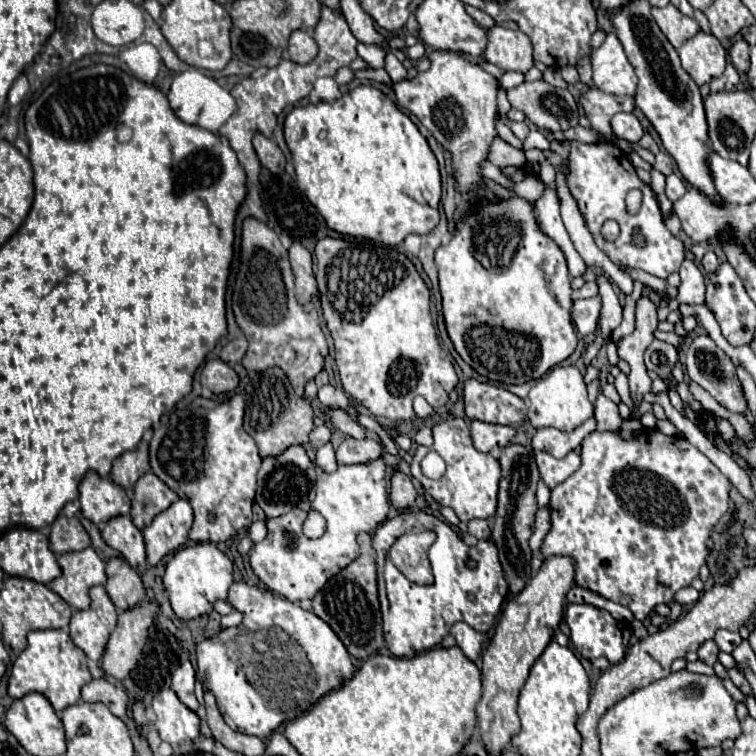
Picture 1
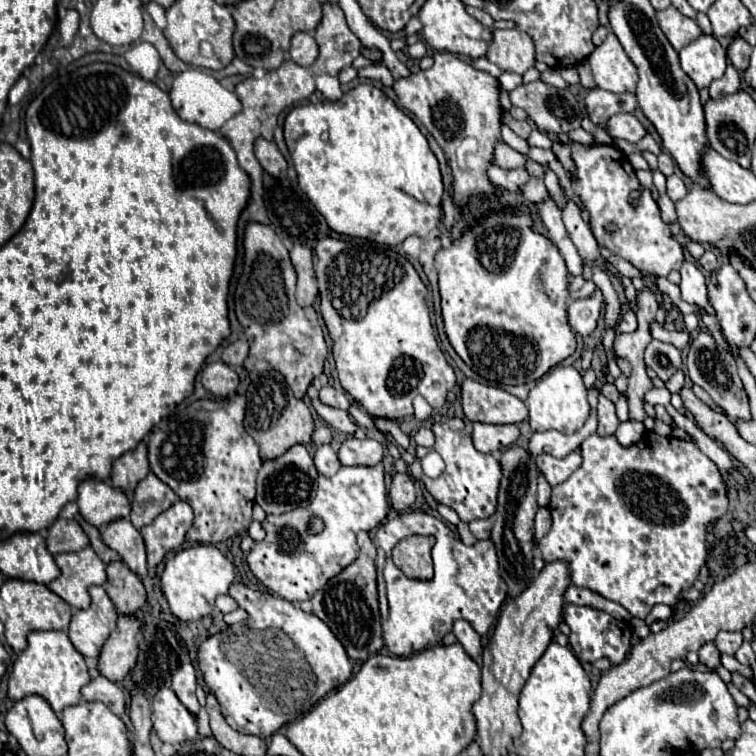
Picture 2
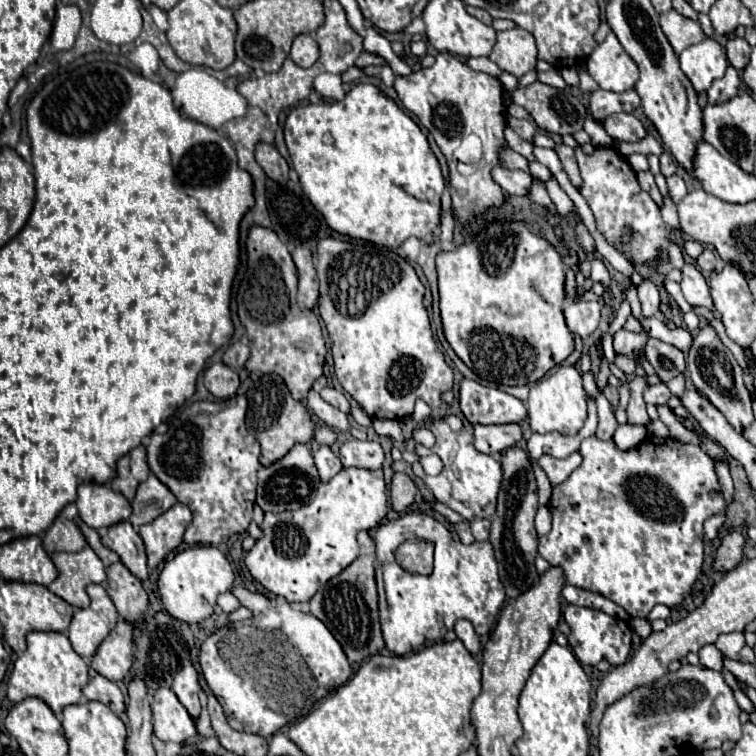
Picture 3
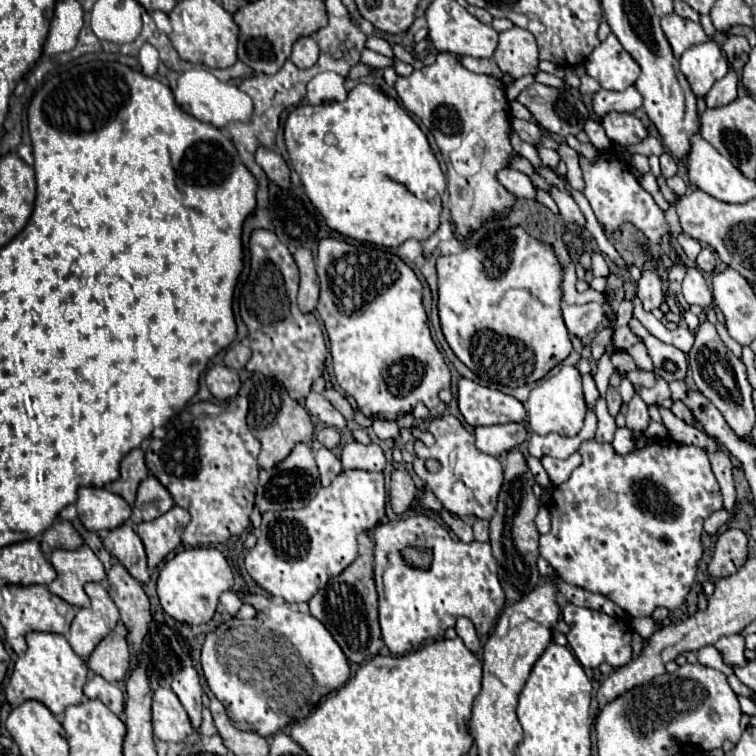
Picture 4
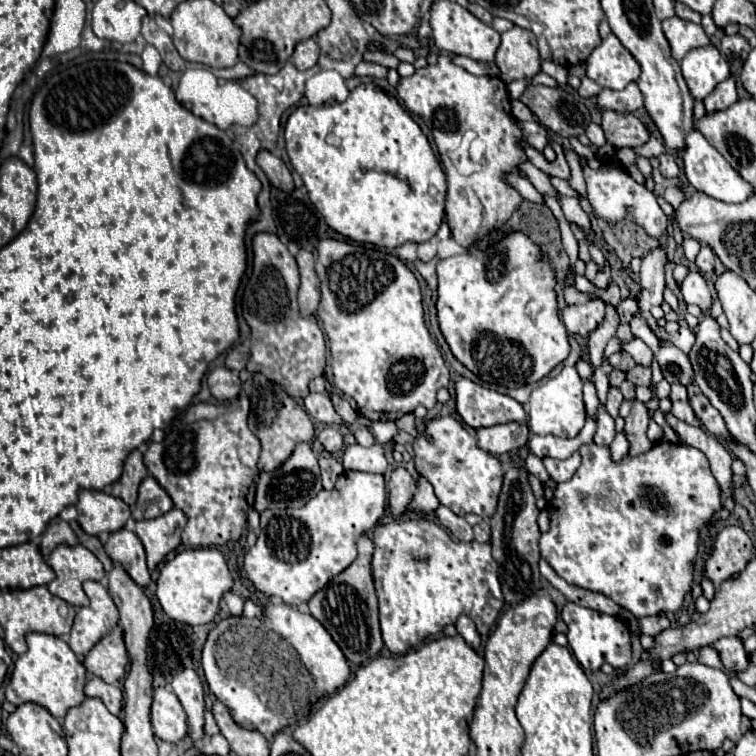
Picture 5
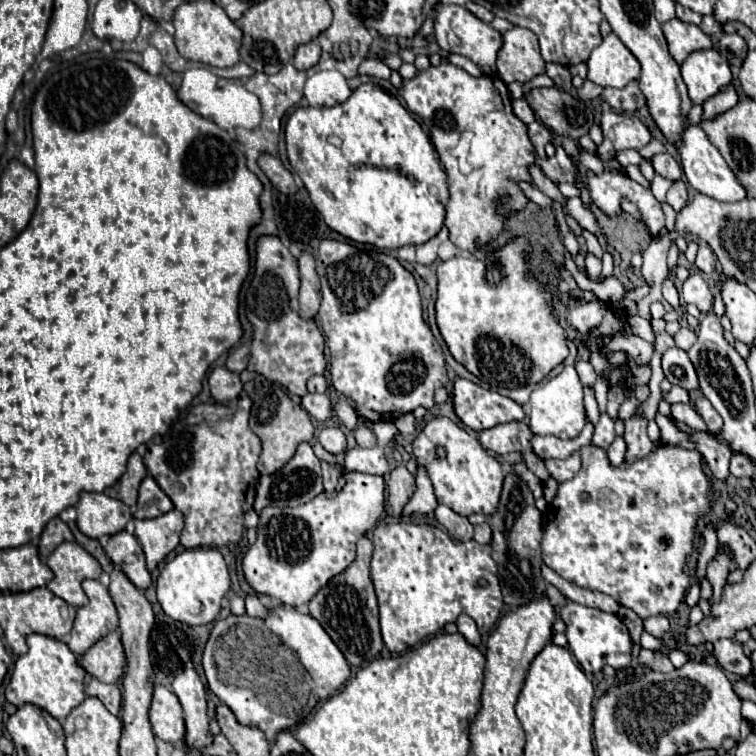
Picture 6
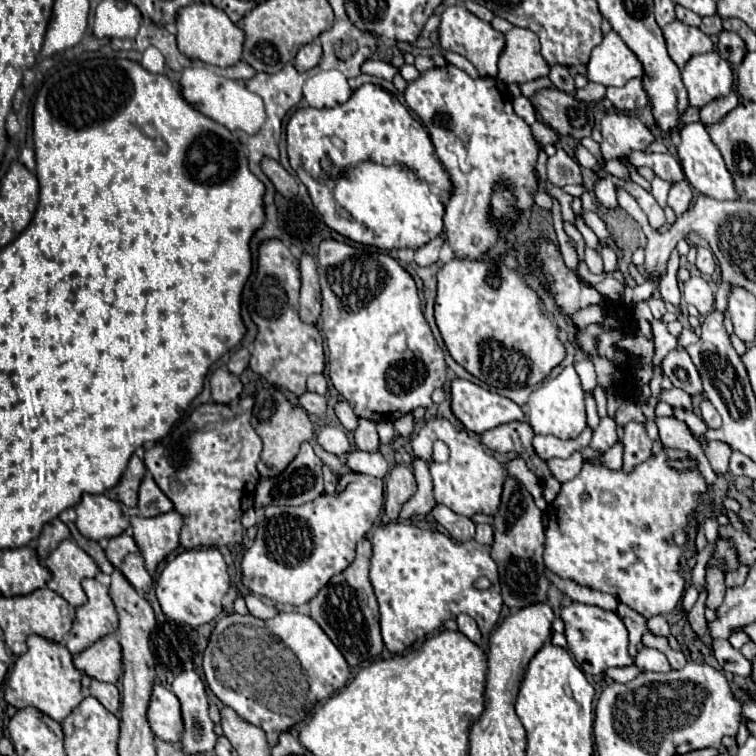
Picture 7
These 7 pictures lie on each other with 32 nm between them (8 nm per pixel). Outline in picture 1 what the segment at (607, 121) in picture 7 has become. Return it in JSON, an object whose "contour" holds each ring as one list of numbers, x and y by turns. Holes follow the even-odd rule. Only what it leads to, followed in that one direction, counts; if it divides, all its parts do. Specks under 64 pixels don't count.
{"contour":[[618,112,612,118,612,130,618,138,628,140,628,142,638,142,644,134,638,118,632,112]]}

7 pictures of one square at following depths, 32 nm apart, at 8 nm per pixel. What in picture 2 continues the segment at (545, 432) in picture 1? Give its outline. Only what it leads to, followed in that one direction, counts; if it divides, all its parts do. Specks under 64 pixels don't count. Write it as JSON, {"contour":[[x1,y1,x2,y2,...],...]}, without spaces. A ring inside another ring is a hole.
{"contour":[[593,387,588,390,588,402,592,404,592,414,590,418,586,420,586,424,572,432,572,434,562,434,558,430,544,430,544,432,534,432,534,436,530,438,530,454,532,456,538,456,542,452,546,454,552,454,554,458,564,458,566,454,574,452,584,438,588,438,590,434,594,434,597,430,597,399,599,396,599,390]]}

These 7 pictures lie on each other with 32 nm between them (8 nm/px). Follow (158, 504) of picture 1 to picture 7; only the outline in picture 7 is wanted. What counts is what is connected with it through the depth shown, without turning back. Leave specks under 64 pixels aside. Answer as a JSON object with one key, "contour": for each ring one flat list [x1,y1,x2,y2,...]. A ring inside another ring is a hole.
{"contour":[[146,474,146,478,140,484,140,498,138,498,138,514,142,518,152,518,164,512,170,512,174,506,168,500,168,496,158,488,154,478]]}

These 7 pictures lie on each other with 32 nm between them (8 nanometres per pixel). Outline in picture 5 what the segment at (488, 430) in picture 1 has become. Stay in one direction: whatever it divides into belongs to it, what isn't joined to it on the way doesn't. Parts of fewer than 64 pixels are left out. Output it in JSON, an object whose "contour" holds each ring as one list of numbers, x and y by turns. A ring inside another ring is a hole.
{"contour":[[518,422,496,424,490,428,476,430,478,446,492,456,502,456,502,454,520,450,528,442,528,436,530,436,528,426,518,424]]}

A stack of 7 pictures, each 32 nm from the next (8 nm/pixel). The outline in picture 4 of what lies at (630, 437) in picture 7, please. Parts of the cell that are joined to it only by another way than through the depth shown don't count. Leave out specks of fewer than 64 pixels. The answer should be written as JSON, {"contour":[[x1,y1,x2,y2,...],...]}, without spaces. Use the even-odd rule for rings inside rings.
{"contour":[[634,384,634,396,628,402,628,412,626,412,626,426,634,428,634,430,646,430,650,416,648,416,644,400,638,396,638,390,640,390,640,386]]}

